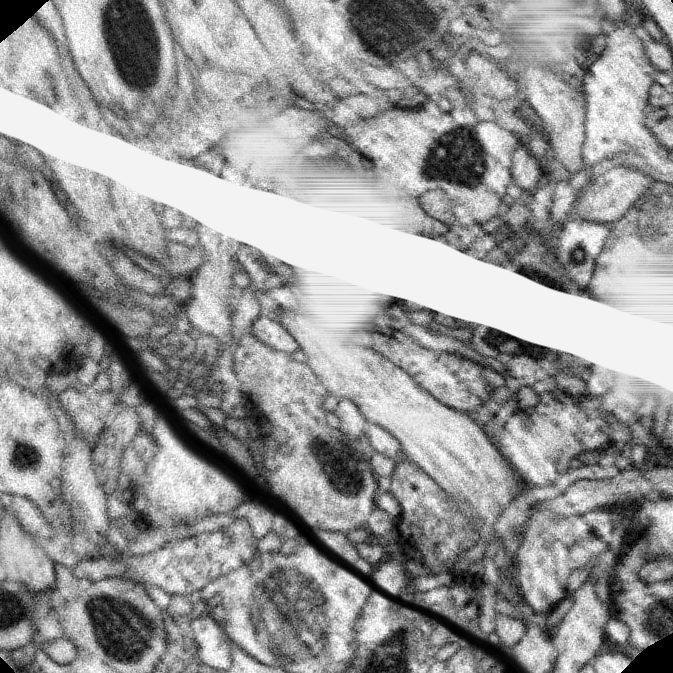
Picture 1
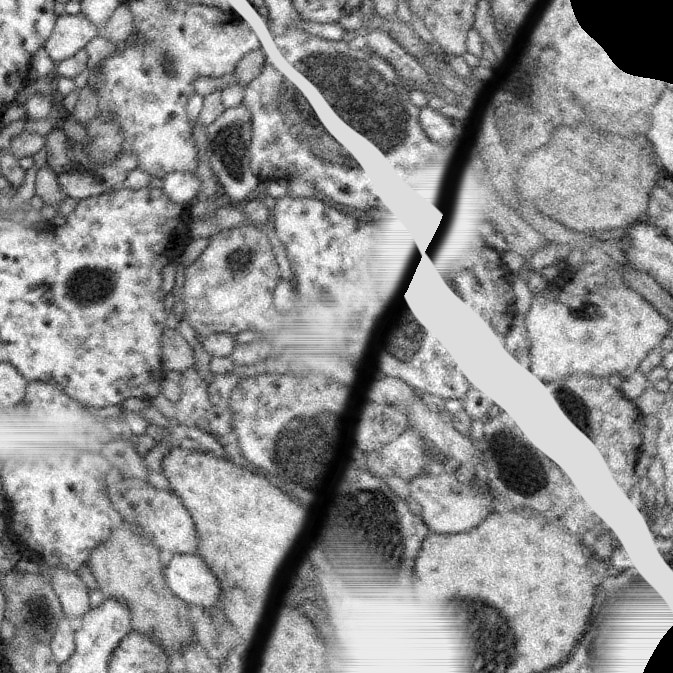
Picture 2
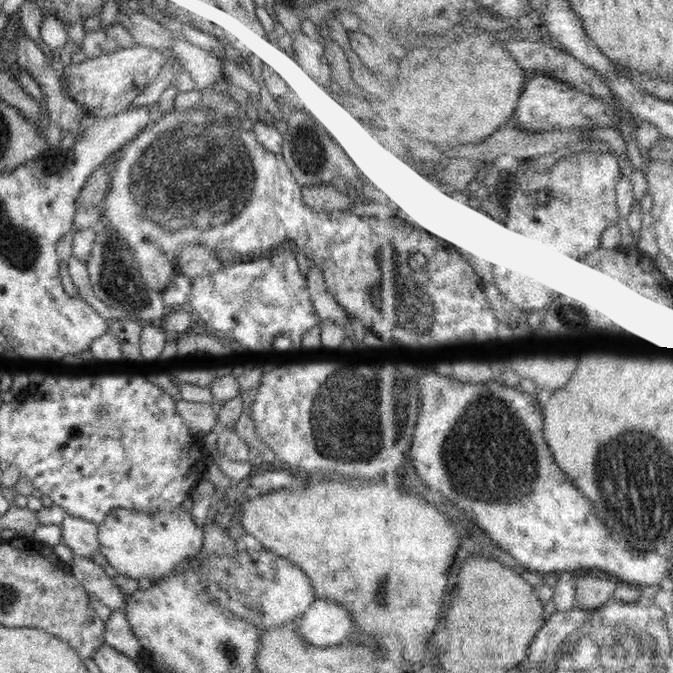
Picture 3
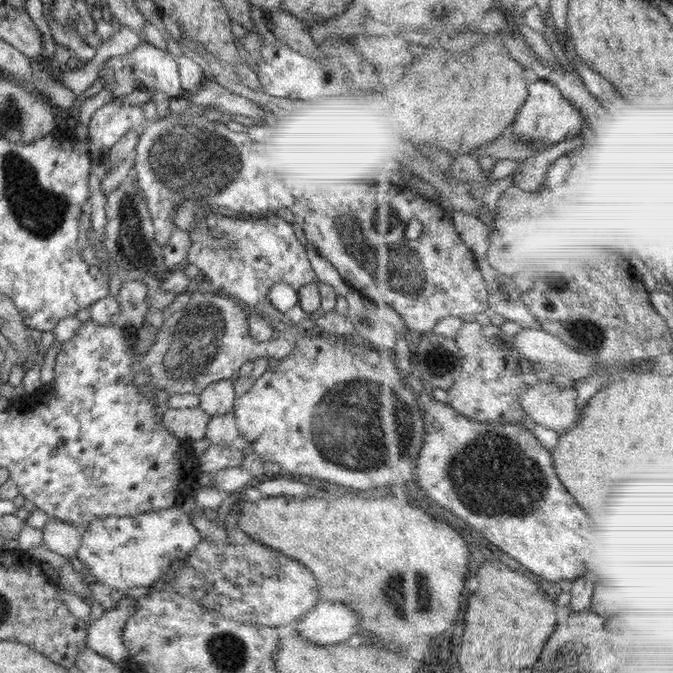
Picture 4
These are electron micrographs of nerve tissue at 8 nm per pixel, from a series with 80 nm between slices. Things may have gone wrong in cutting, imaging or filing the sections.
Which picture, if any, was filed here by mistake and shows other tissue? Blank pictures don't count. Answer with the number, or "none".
1

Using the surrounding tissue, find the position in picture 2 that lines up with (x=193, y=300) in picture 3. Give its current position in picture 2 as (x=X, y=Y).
(x=273, y=201)

